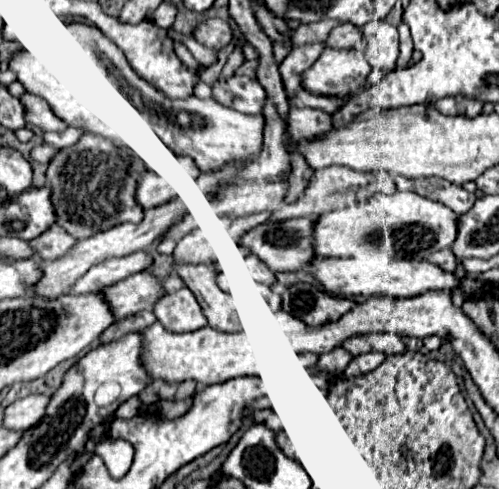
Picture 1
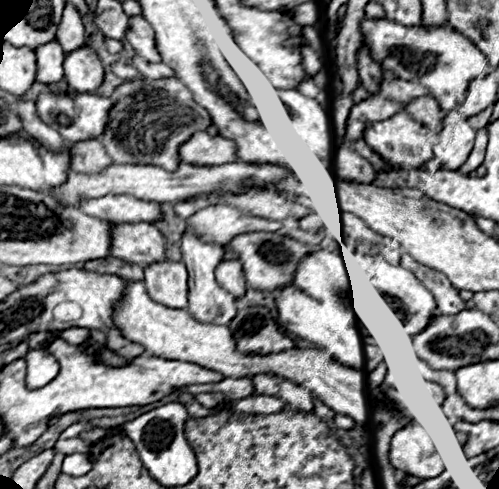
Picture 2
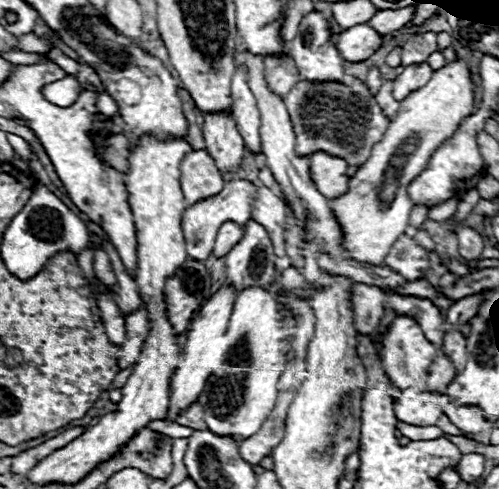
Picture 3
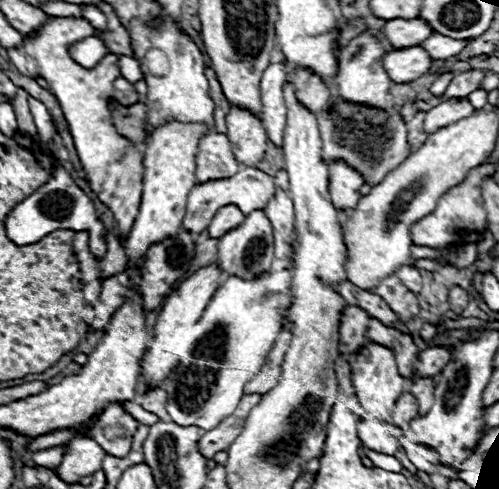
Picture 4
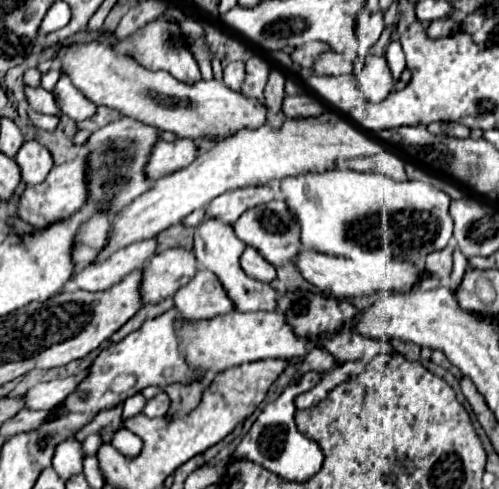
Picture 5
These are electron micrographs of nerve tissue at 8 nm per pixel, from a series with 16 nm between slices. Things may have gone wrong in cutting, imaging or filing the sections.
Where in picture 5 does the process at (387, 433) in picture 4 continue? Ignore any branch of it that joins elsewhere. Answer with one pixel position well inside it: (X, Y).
(376, 83)

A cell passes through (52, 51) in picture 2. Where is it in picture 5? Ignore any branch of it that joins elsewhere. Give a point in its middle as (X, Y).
(6, 175)

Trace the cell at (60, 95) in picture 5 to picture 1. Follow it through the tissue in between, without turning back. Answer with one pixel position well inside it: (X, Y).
(37, 112)

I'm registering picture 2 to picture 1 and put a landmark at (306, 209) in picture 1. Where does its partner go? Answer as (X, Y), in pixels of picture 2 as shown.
(313, 240)

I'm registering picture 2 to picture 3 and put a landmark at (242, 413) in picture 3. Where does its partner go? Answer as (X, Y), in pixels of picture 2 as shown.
(410, 301)

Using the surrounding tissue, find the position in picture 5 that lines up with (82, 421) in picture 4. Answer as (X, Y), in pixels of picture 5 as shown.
(486, 331)

